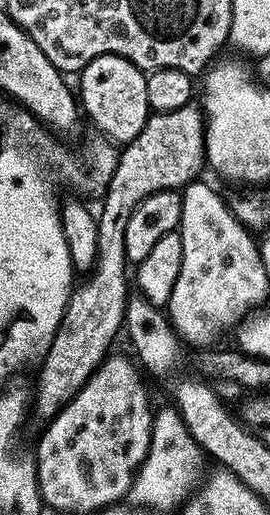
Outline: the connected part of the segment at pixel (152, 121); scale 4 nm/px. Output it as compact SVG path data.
M195 104L165 114L152 113L138 136L118 151L115 170L105 182L107 191L103 194L103 207L97 210L99 255L95 257L93 269L86 275L87 282L80 286L78 283L72 289L61 324L42 355L39 383L33 386L34 417L36 414L42 420L54 418L103 362L115 337L121 334L123 312L129 297L125 224L129 224L133 208L137 208L145 196L153 196L153 192L182 191L188 182L194 182L202 175L199 173L205 170L206 156L205 119L202 109Z

